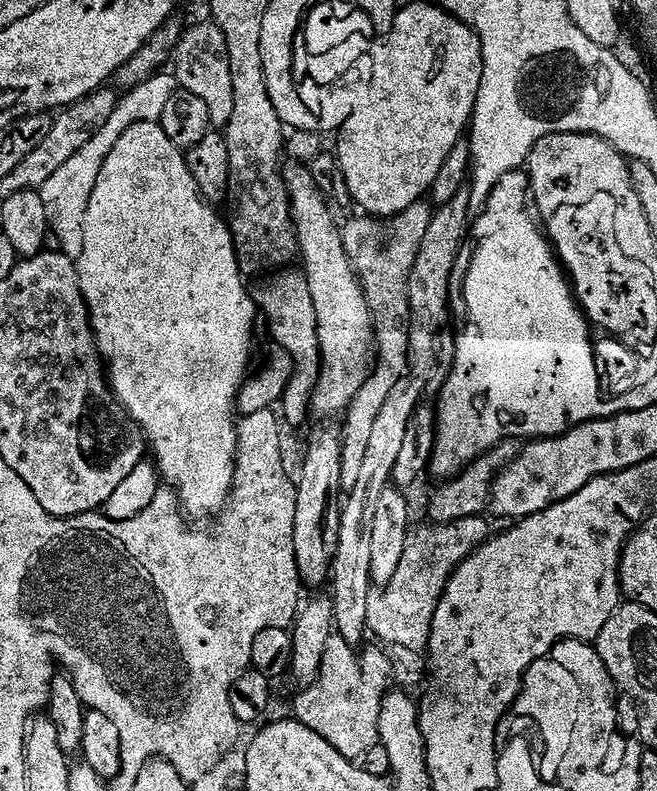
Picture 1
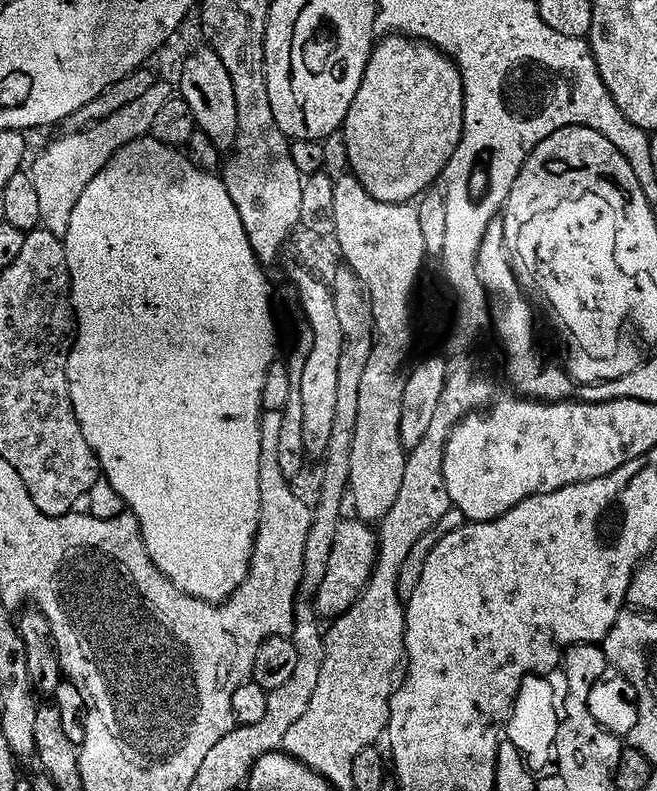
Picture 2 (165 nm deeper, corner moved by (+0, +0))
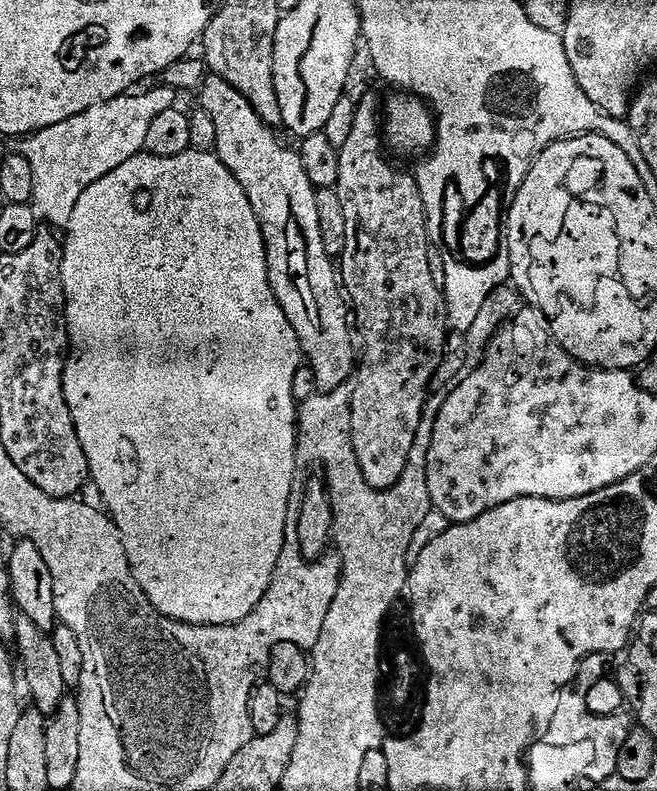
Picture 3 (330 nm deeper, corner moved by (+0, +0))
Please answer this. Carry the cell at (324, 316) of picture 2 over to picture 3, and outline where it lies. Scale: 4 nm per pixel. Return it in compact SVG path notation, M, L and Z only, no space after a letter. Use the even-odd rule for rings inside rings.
M205 75L198 89L199 96L199 111L210 114L218 133L214 149L216 157L224 163L226 170L230 170L230 174L234 174L234 178L238 178L242 190L246 190L246 198L250 198L250 206L254 206L254 214L264 235L269 282L290 326L294 326L294 334L298 334L303 359L316 373L317 389L333 392L336 388L345 387L353 379L358 364L354 332L350 327L350 308L338 279L337 265L333 257L328 256L323 244L321 223L318 222L317 189L310 178L306 178L306 166L302 166L299 151L295 147L287 148L280 141L281 133L262 122L258 114L254 114L254 106L250 106L250 102L246 102L246 98L242 98L242 94L238 94L238 90L234 90L234 86L221 76Z

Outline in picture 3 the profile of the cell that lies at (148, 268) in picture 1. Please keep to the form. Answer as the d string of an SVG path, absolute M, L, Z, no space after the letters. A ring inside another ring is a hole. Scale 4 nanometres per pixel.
M189 150L189 151L187 151L187 152L183 152L183 153L182 153L182 154L174 154L174 155L173 155L173 156L149 156L149 155L147 155L147 154L141 154L141 155L139 155L139 156L132 156L132 157L130 157L130 158L129 158L129 160L127 160L127 161L126 161L126 162L122 162L122 166L118 166L118 170L110 170L110 174L106 174L106 175L105 175L105 176L104 176L104 177L102 177L102 178L101 178L101 180L99 180L99 181L98 181L98 182L94 182L94 183L93 183L93 184L91 184L91 186L90 186L90 187L88 187L88 189L86 189L86 191L84 191L84 193L83 193L83 194L82 194L82 198L78 198L78 206L74 206L74 214L73 214L73 215L72 215L72 217L71 217L71 218L70 218L70 222L69 222L69 223L68 223L68 224L67 224L67 225L66 225L66 232L68 232L68 237L67 237L67 236L66 236L66 235L65 235L65 236L64 236L64 237L63 237L63 240L62 240L62 247L63 247L63 250L64 250L64 257L63 257L63 258L62 258L62 266L61 266L61 267L60 267L60 284L61 284L61 286L62 286L62 287L64 287L64 295L63 295L63 297L62 297L62 316L63 316L63 319L64 319L64 320L65 320L65 321L66 321L66 327L67 327L67 330L68 330L68 342L69 342L69 345L70 345L70 351L69 351L69 352L68 352L68 353L67 353L67 356L66 356L66 367L65 367L65 370L64 370L64 397L65 397L65 398L66 398L66 402L67 402L67 403L68 403L68 405L69 405L69 406L70 406L70 414L71 414L71 415L72 415L72 417L73 417L73 418L74 418L74 426L75 426L75 427L76 427L76 429L77 429L77 430L78 430L78 442L82 442L82 450L86 450L86 462L87 462L87 463L88 463L88 474L89 474L89 477L90 477L90 479L91 479L91 480L92 480L92 481L94 481L94 483L97 483L97 484L98 484L98 487L99 487L99 489L100 489L100 490L102 490L102 498L104 498L104 499L105 499L105 509L106 509L106 511L107 511L107 513L108 513L108 515L109 515L109 516L111 516L111 517L112 517L112 521L114 521L114 523L116 523L116 525L117 525L117 526L118 526L118 534L122 534L122 546L123 546L123 547L124 547L124 549L125 549L125 550L126 550L126 558L127 558L127 559L128 559L128 561L129 561L129 562L130 562L130 566L131 566L131 567L132 567L132 573L133 573L133 574L134 574L134 578L135 578L135 579L136 579L136 581L137 581L137 582L138 582L138 586L142 586L142 590L143 590L143 591L144 591L144 593L145 593L145 594L146 594L146 598L150 598L150 602L151 602L151 603L152 603L152 604L153 604L153 605L154 605L154 607L155 607L155 608L156 608L156 609L157 609L157 610L158 610L158 611L159 611L159 612L160 612L160 613L161 613L161 614L163 614L163 616L169 616L169 618L170 618L170 619L172 619L172 620L177 620L177 621L178 621L178 622L182 622L182 623L183 623L183 624L237 624L237 623L238 623L238 622L242 622L242 618L246 618L246 617L247 617L247 616L248 616L248 615L250 615L250 613L252 613L252 612L253 612L253 610L255 610L255 609L256 609L256 607L257 607L257 606L258 606L258 602L262 602L262 598L263 598L263 597L264 597L264 595L265 595L265 594L266 594L266 590L267 590L267 589L268 589L268 587L269 587L269 586L270 586L270 582L271 582L271 581L272 581L272 579L274 579L274 577L276 577L276 567L277 567L277 566L278 566L278 558L279 558L279 557L280 557L280 555L281 555L281 554L282 554L282 546L283 546L283 545L284 545L284 539L285 539L285 538L286 538L286 518L287 518L287 517L288 517L288 514L289 514L289 511L290 511L290 509L291 509L291 508L292 508L292 507L293 507L293 504L294 504L294 496L293 496L293 500L292 500L292 487L294 487L294 486L295 486L295 484L296 484L296 440L297 440L297 444L298 444L298 402L297 402L297 401L296 401L296 399L295 399L295 398L294 398L294 394L293 394L293 393L292 393L292 391L293 391L293 390L294 390L294 378L295 378L295 377L296 377L296 371L297 371L297 370L299 370L299 368L300 368L300 367L302 367L302 353L301 353L301 350L300 350L300 339L299 339L299 338L298 338L298 334L294 334L294 326L290 326L290 322L289 322L289 321L288 321L288 319L287 319L287 318L286 318L286 314L285 314L285 313L284 313L284 311L283 311L283 310L282 310L282 306L281 306L281 305L280 305L280 303L279 303L279 302L278 302L278 298L277 298L277 297L276 297L276 295L275 295L275 294L274 294L274 292L273 292L273 290L272 290L272 286L271 286L271 284L270 284L270 282L269 282L269 278L268 278L268 259L267 259L267 258L266 258L266 246L265 246L265 245L264 245L264 235L263 235L263 234L262 234L262 226L261 226L261 225L260 225L260 223L259 223L259 222L258 222L258 218L257 218L257 217L256 217L256 215L255 215L255 214L254 214L254 206L250 206L250 198L246 198L246 190L242 190L242 186L241 186L241 185L240 185L240 183L239 183L239 182L238 182L238 178L234 178L234 174L230 174L230 170L226 170L226 166L225 166L225 165L224 165L224 163L223 163L223 162L221 162L221 160L219 160L219 158L217 158L217 157L216 157L216 153L215 153L215 151L211 151L211 152L197 152L197 151L195 151L195 150Z

